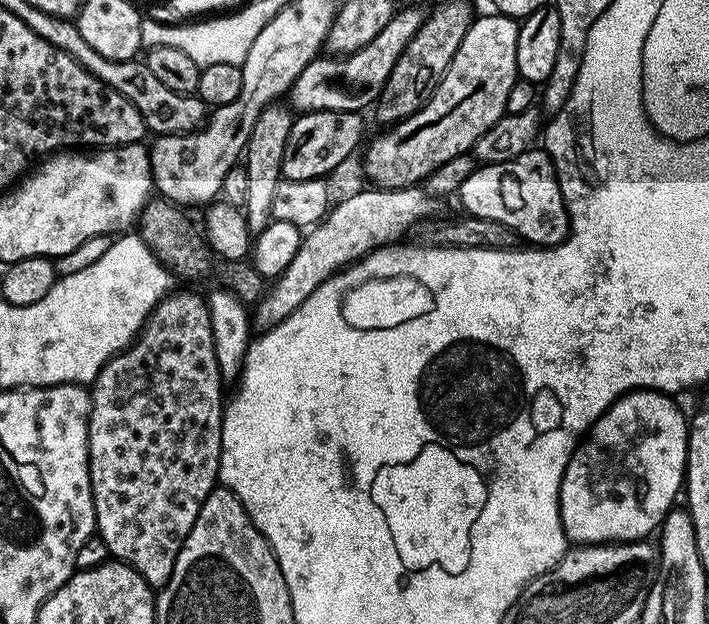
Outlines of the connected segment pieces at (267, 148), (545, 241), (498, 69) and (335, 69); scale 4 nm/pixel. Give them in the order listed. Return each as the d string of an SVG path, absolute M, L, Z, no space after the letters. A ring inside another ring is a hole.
M280 102L269 104L268 107L262 110L262 114L258 114L258 122L254 122L254 130L250 130L246 159L242 164L248 175L246 202L242 211L245 219L248 220L248 228L252 234L260 232L273 221L274 190L277 188L280 179L282 179L280 175L282 154L286 146L286 138L290 138L293 119L294 112L291 107Z
M540 146L527 148L506 162L477 166L470 178L462 182L458 199L467 215L504 223L532 246L563 244L570 231L560 180L556 177L552 159Z
M477 15L473 19L430 102L397 124L385 127L381 136L367 141L362 167L365 177L375 187L411 188L427 181L428 175L438 170L442 162L471 153L478 138L505 115L510 86L518 78L516 51L520 24L510 16L491 15Z
M401 7L396 15L386 22L382 34L374 38L362 50L351 52L349 56L321 54L310 61L306 70L298 74L292 87L286 93L286 100L297 113L305 112L358 112L364 108L371 109L380 97L382 86L386 86L386 78L390 78L390 70L394 70L394 62L406 50L410 38L418 34L425 13L416 8ZM289 100L289 101L288 101Z

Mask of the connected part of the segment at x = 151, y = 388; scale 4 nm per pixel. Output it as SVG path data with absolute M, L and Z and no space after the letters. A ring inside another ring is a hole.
M172 290L164 299L158 301L156 308L149 314L135 340L126 349L110 357L102 366L90 385L92 409L88 411L88 465L90 466L90 482L94 498L94 514L96 515L96 532L106 542L109 557L129 564L146 582L159 590L170 578L174 570L174 562L183 550L186 538L198 518L198 510L202 510L202 502L217 487L220 474L220 451L222 450L222 422L226 403L225 385L220 379L218 358L214 354L214 334L210 330L208 317L208 301L196 292L177 292Z

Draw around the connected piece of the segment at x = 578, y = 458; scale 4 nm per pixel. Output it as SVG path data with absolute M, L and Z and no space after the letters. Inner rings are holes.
M637 390L627 392L624 396L617 398L609 408L596 419L596 423L588 429L581 443L576 445L576 451L573 452L570 462L564 471L562 486L560 487L560 517L564 534L568 537L573 545L581 544L614 544L625 540L643 540L651 537L659 529L660 524L664 521L666 513L672 511L677 503L676 495L681 495L682 485L686 480L686 469L688 467L688 430L689 421L684 420L680 413L680 408L675 404L671 395L662 392L653 392L651 390Z

